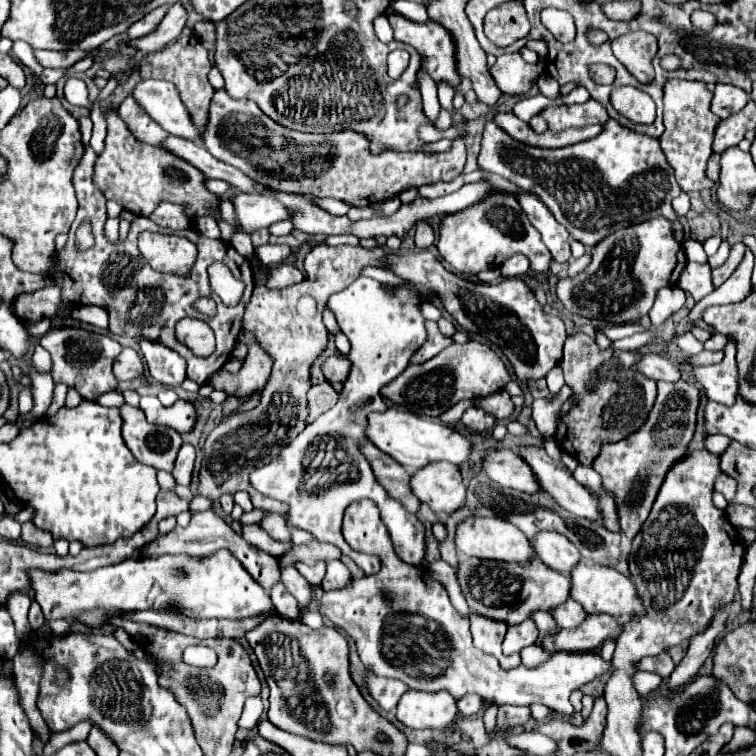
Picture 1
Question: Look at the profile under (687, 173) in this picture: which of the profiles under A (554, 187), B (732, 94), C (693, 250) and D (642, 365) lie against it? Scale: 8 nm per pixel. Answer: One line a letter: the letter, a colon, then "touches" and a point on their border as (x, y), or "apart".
A: touches (670, 165)
B: touches (710, 108)
C: apart
D: apart

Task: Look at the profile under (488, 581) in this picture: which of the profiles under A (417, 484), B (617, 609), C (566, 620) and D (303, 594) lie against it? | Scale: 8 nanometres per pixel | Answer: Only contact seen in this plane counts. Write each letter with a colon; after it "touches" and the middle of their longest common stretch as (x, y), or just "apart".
A: apart
B: touches (569, 585)
C: touches (559, 603)
D: apart

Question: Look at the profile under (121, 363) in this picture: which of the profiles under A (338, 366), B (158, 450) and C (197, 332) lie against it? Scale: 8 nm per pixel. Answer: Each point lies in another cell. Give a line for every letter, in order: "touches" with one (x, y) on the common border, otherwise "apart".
A: apart
B: apart
C: apart

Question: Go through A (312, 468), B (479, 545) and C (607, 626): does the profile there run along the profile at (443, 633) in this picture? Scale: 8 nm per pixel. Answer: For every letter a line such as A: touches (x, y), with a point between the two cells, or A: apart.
A: touches (384, 525)
B: apart
C: touches (579, 651)

